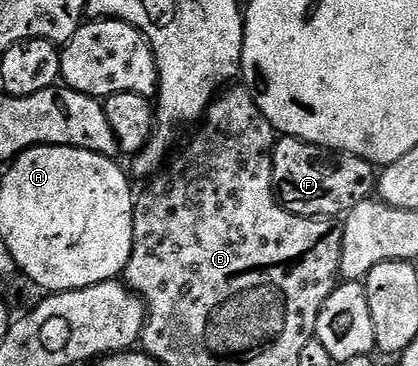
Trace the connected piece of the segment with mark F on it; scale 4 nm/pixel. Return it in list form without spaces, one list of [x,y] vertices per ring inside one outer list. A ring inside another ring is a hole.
[[[284,136],[277,139],[276,149],[272,151],[272,187],[287,212],[309,218],[340,218],[377,191],[378,172],[368,160],[307,144],[305,140],[295,140],[293,136]]]

